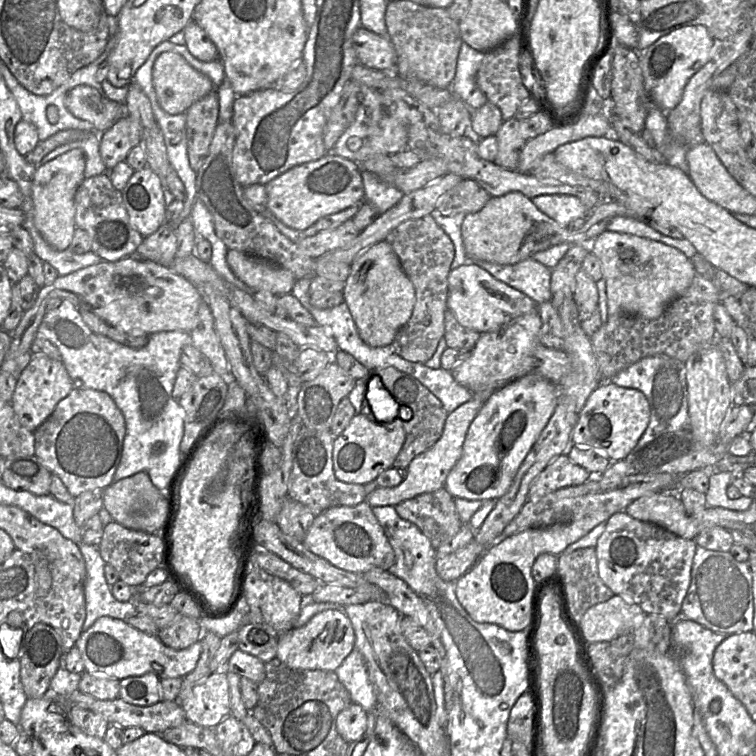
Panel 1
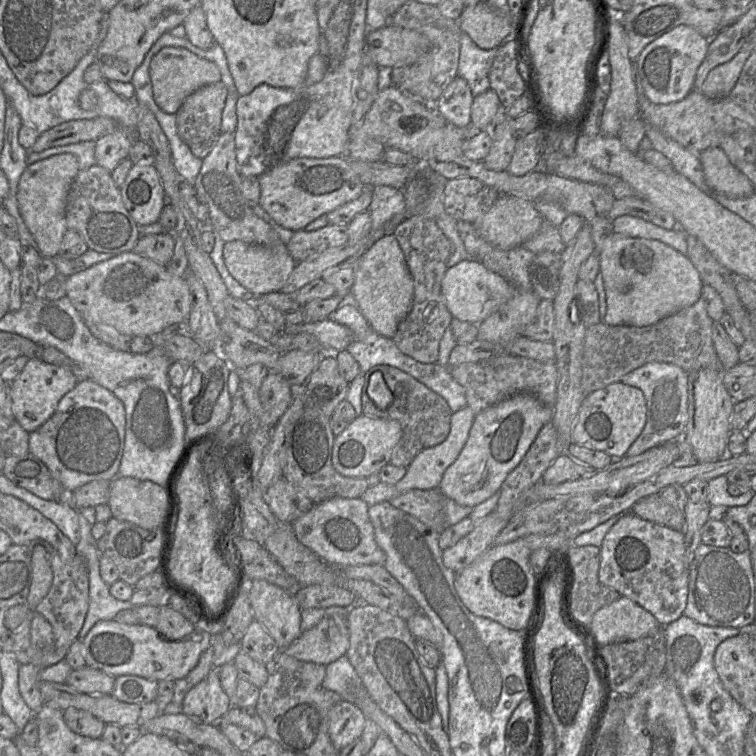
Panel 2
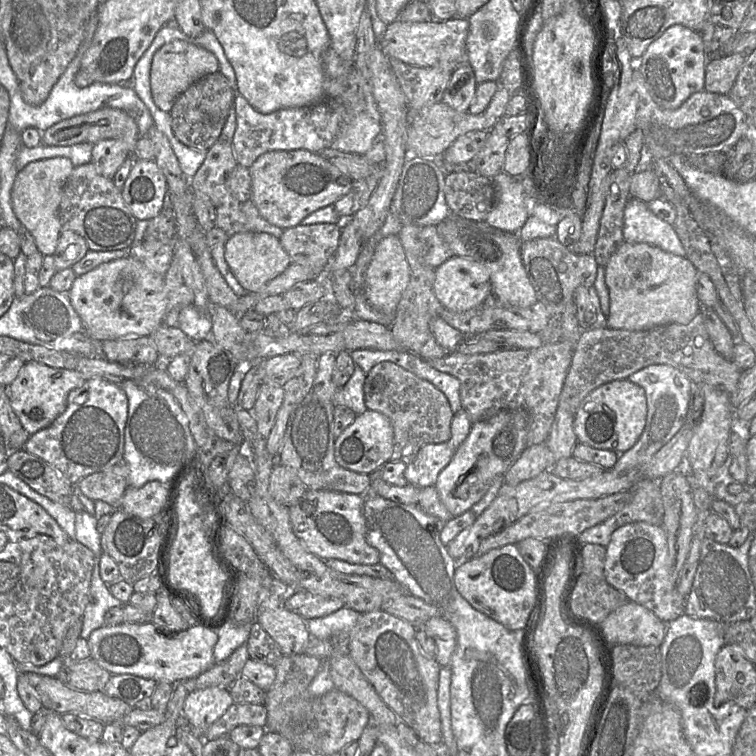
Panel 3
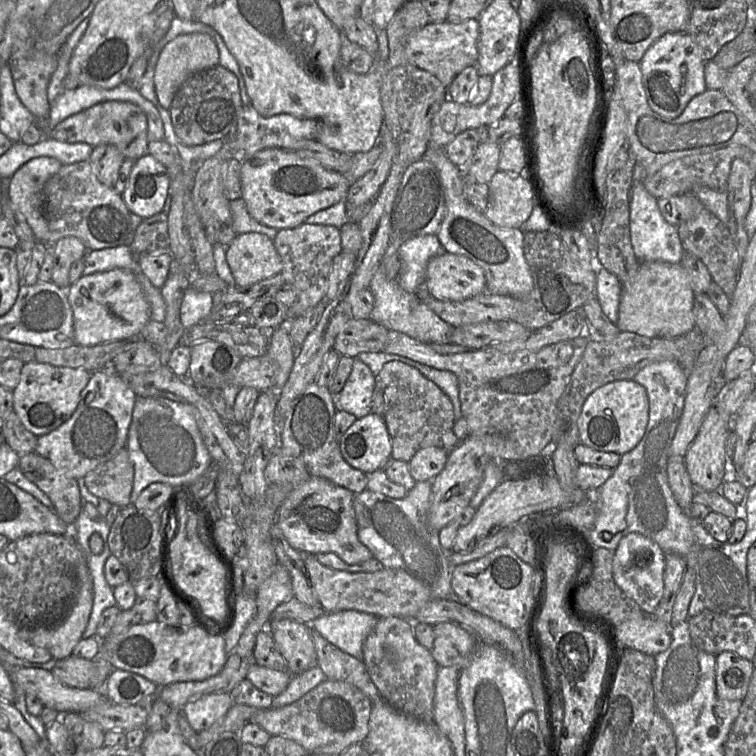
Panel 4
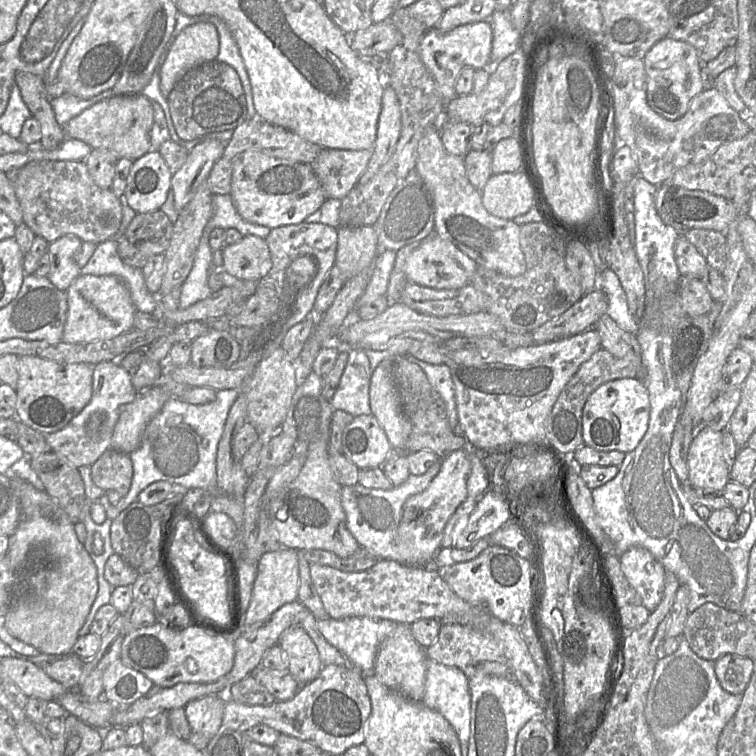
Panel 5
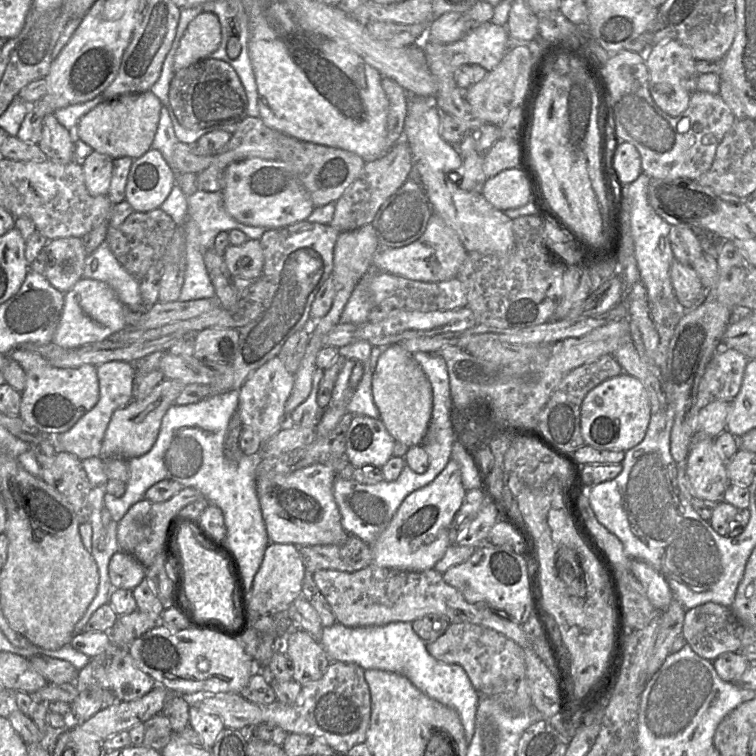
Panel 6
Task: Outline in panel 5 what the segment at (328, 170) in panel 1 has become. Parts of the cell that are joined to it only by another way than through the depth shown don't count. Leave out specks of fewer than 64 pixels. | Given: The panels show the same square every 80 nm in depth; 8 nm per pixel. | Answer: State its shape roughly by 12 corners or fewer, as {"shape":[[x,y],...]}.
{"shape":[[258,151],[232,160],[244,220],[302,223],[327,199],[310,164]]}

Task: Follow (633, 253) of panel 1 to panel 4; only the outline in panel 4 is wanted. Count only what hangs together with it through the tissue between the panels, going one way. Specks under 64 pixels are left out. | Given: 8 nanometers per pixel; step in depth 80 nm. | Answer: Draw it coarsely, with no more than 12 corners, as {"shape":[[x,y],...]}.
{"shape":[[640,262],[615,325],[649,338],[695,327],[680,263]]}

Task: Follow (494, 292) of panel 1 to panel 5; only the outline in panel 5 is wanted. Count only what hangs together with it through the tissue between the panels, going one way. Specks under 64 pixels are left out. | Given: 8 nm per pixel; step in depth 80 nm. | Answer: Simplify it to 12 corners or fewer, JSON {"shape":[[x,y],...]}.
{"shape":[[435,232],[405,264],[408,281],[434,289],[470,284],[477,264]]}

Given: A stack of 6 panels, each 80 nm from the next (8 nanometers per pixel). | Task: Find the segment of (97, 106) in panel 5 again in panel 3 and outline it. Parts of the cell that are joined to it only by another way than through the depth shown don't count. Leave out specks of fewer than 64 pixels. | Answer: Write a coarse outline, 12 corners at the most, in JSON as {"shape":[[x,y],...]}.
{"shape":[[105,107],[60,121],[41,143],[69,146],[119,139],[131,157],[139,137],[132,116]]}

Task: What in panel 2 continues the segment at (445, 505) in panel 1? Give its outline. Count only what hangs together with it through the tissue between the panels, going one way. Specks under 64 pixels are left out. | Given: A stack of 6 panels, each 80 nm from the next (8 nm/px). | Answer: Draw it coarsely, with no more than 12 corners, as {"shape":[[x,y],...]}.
{"shape":[[439,488],[408,490],[390,504],[441,534],[447,527]]}

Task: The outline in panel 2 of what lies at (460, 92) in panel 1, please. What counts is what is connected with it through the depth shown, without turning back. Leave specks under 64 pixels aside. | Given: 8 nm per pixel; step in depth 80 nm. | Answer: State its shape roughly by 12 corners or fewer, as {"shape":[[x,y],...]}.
{"shape":[[461,32],[457,75],[473,97],[489,89],[497,50]]}

